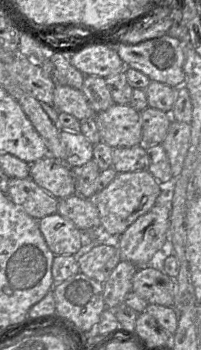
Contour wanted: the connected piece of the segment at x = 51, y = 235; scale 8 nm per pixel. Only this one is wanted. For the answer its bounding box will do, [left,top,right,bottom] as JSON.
[39,213,83,255]

